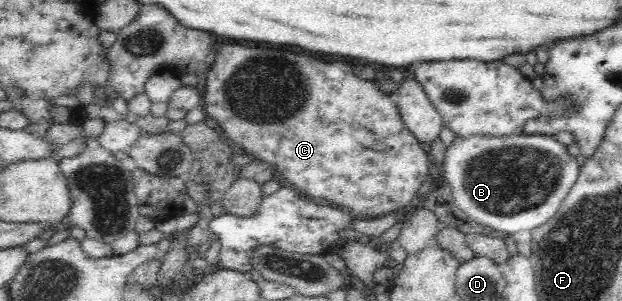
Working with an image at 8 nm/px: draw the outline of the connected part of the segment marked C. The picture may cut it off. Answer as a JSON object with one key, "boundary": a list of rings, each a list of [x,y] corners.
{"boundary":[[[224,43],[215,57],[216,61],[207,69],[204,79],[204,95],[200,104],[207,120],[223,134],[234,149],[239,147],[242,153],[252,157],[253,160],[259,160],[274,168],[280,173],[280,177],[286,183],[294,185],[302,196],[331,203],[348,210],[355,216],[369,219],[382,217],[392,211],[402,209],[410,204],[415,195],[420,194],[422,181],[429,173],[431,165],[434,165],[430,160],[428,150],[418,143],[418,140],[404,127],[395,99],[378,92],[373,81],[358,79],[344,61],[326,61],[308,53],[294,53],[290,49],[284,51],[284,49],[274,49],[274,47],[268,47],[268,49],[246,47],[238,43]]]}

